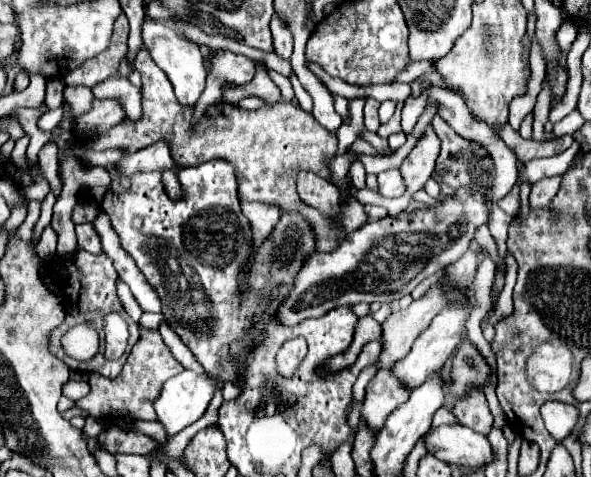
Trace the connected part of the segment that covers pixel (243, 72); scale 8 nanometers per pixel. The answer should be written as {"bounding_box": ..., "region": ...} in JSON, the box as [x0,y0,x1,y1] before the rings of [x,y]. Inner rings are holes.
{"bounding_box":[192,51,254,127],"region":[[[220,51],[220,55],[214,57],[214,61],[212,61],[206,89],[204,89],[202,97],[198,99],[198,103],[194,105],[192,127],[198,125],[198,119],[204,115],[204,111],[208,107],[218,105],[222,101],[222,97],[220,97],[222,83],[228,81],[228,83],[236,83],[236,85],[246,85],[252,79],[254,79],[254,61],[252,59],[230,53],[230,51]]]}

